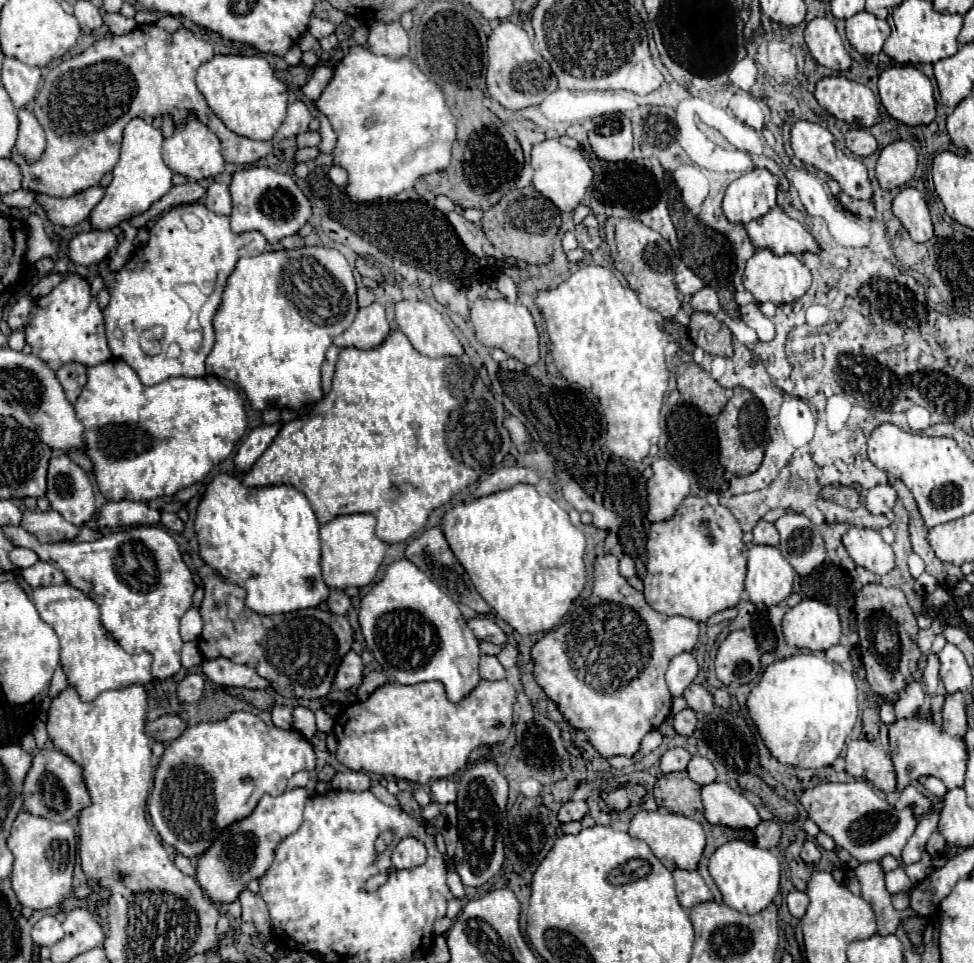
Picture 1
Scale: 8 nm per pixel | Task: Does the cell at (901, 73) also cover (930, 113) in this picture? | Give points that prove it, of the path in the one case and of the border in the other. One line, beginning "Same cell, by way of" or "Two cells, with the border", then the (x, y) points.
Same cell, by way of (931, 106)

